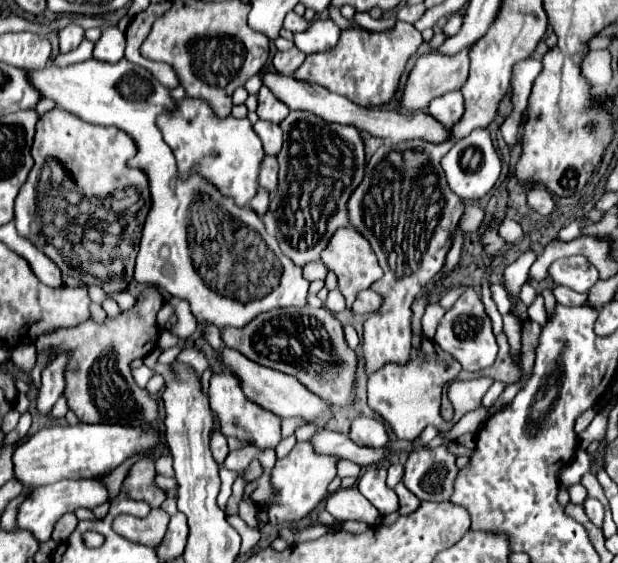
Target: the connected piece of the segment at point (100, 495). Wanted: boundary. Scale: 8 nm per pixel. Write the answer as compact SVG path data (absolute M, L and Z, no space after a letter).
M63 479L59 483L53 483L53 485L45 485L45 487L37 487L33 489L25 501L17 507L17 525L21 529L27 529L31 531L39 541L47 541L53 533L53 527L55 523L65 515L65 513L71 513L75 511L77 507L87 507L87 509L93 509L101 503L107 501L107 489L97 481L73 481L73 479Z

